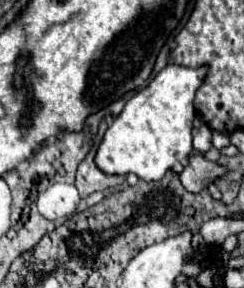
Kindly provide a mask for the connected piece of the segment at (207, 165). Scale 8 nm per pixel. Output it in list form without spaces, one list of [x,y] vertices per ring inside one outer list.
[[[191,156],[187,168],[179,174],[181,184],[189,190],[189,192],[201,192],[207,188],[207,184],[211,184],[217,176],[225,174],[225,168],[219,166],[217,162],[211,162],[207,158],[199,156]]]

